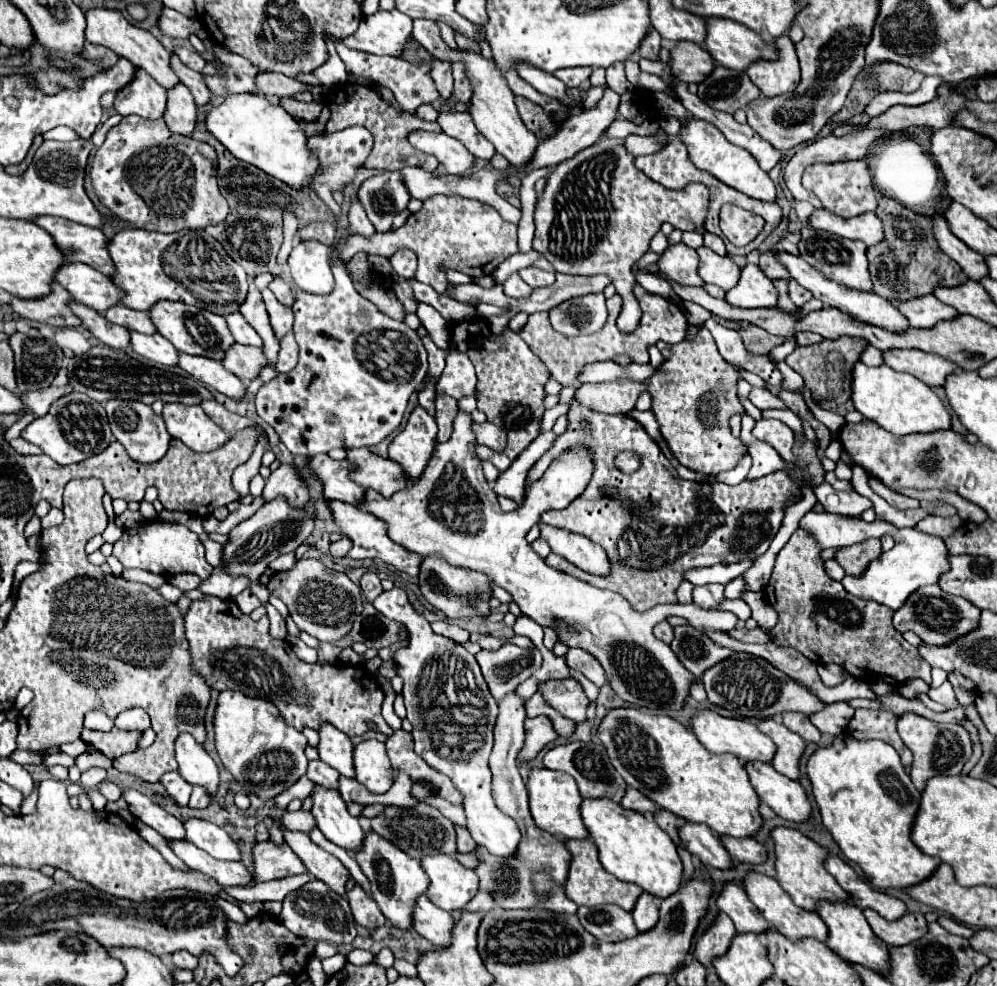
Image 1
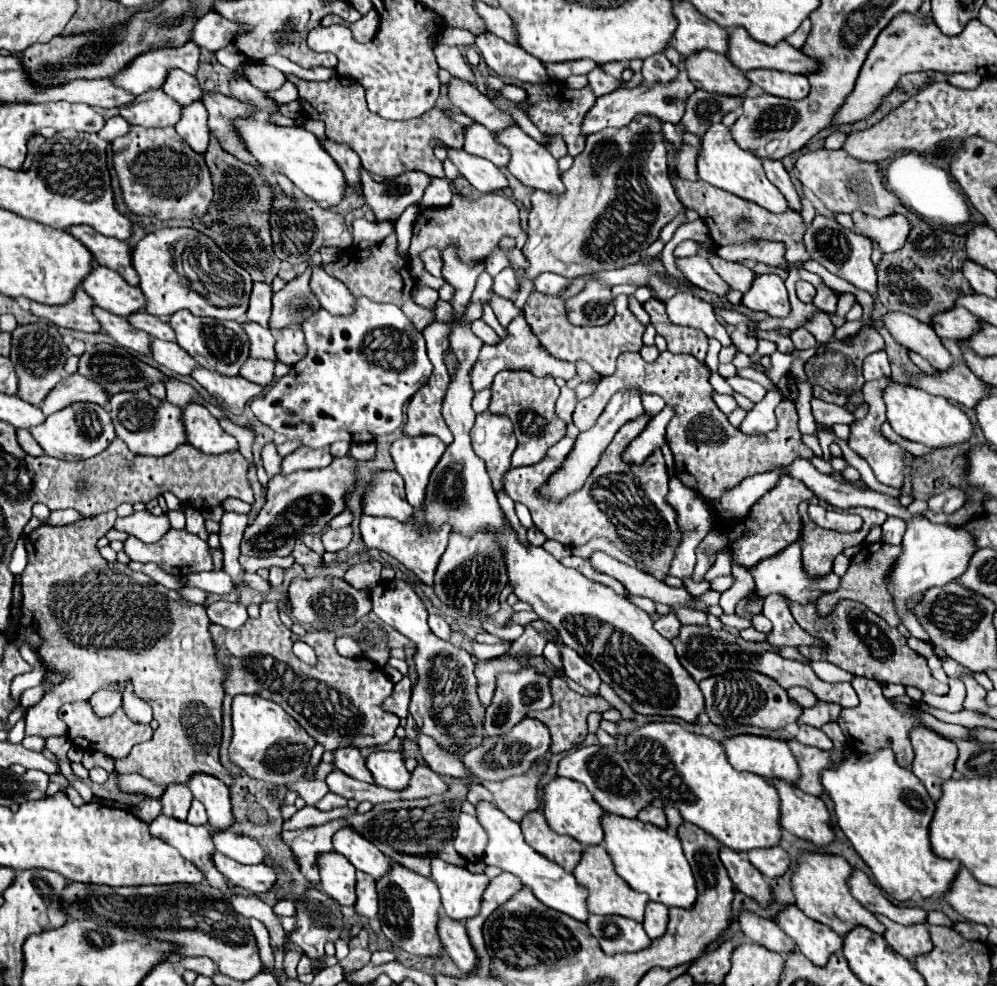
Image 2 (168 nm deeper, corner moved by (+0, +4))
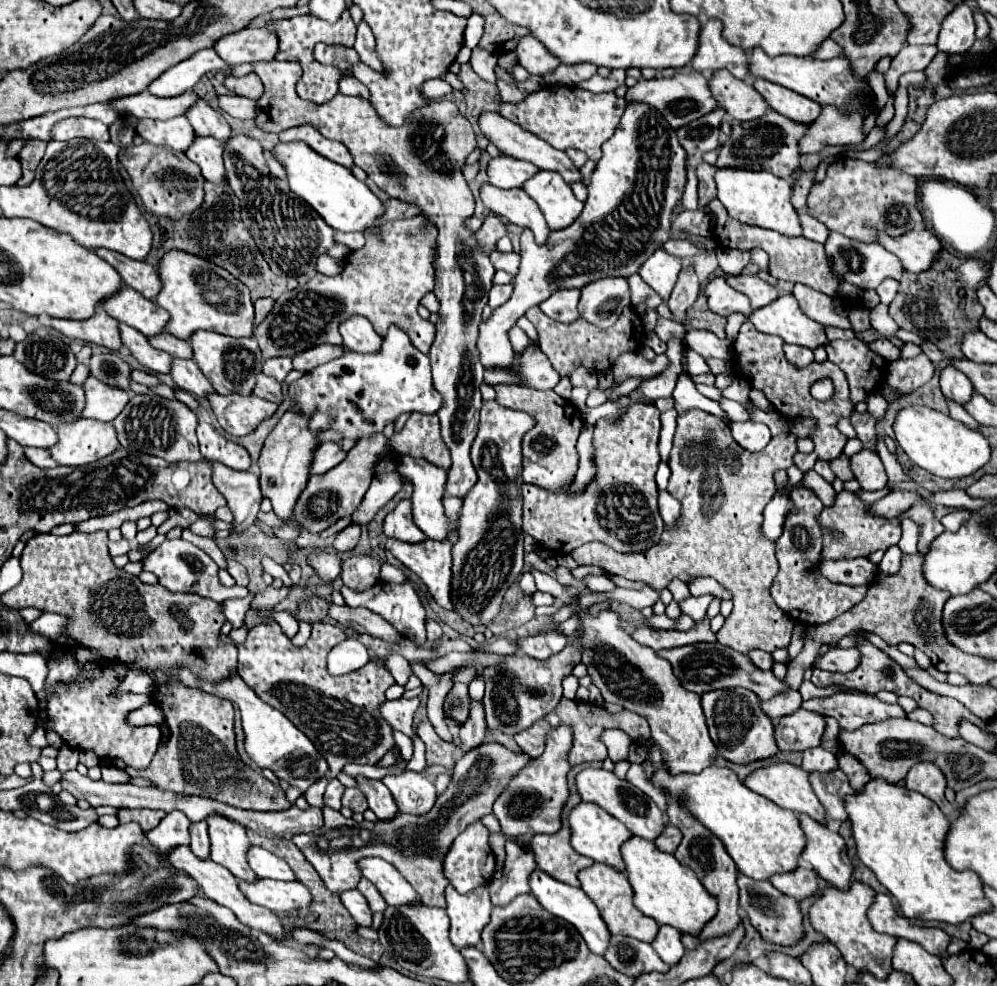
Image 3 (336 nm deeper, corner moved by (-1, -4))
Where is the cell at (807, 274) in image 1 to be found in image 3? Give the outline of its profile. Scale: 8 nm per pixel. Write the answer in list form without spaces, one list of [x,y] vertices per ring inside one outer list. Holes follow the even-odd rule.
[[[948,366],[948,368],[942,370],[942,374],[940,374],[940,388],[942,388],[944,398],[954,400],[960,406],[964,406],[972,398],[972,394],[974,394],[974,388],[972,388],[970,380],[954,366]]]

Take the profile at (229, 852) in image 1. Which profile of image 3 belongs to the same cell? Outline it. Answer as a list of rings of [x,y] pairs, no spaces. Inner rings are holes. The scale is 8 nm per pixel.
[[[258,846],[250,848],[250,868],[260,878],[272,878],[272,880],[284,880],[284,882],[298,880],[296,874],[292,872],[292,868],[282,858],[274,856],[272,852],[258,848]]]

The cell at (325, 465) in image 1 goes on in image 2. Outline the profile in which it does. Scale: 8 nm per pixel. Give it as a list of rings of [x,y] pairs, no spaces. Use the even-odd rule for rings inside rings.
[[[377,470],[363,494],[363,514],[389,516],[399,522],[409,522],[413,506],[405,498],[403,478],[395,470]]]

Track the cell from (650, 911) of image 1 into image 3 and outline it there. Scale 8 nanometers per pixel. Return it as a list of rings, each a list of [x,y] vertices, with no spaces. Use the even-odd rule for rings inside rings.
[[[660,926],[658,938],[654,938],[652,946],[658,952],[658,956],[670,966],[678,964],[680,958],[684,956],[684,944],[680,940],[680,934],[670,926]]]

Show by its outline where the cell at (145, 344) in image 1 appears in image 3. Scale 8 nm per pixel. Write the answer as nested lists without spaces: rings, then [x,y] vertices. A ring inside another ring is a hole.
[[[174,358],[170,376],[172,376],[172,380],[176,382],[178,388],[192,392],[196,396],[202,396],[202,398],[206,398],[214,390],[194,360]]]

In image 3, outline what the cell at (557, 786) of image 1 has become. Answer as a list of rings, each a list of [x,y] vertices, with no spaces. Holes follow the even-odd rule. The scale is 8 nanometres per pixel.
[[[582,802],[578,804],[570,818],[570,828],[572,828],[572,844],[574,844],[574,850],[582,856],[588,856],[592,858],[594,862],[602,862],[602,864],[608,864],[612,866],[614,870],[618,872],[624,872],[624,860],[622,860],[622,854],[620,854],[620,848],[626,840],[630,840],[634,834],[620,822],[620,820],[614,820],[608,812],[604,812],[600,806],[594,806],[590,802]]]

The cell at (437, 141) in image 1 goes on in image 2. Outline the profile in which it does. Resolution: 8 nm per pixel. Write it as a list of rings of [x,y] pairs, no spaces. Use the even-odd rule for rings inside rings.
[[[433,140],[433,148],[445,148],[447,150],[447,158],[457,166],[459,174],[465,176],[473,188],[477,188],[479,192],[487,194],[487,192],[495,192],[507,186],[507,178],[505,174],[499,172],[499,168],[495,164],[491,164],[485,158],[467,154],[465,150],[459,148],[449,148],[443,142]]]

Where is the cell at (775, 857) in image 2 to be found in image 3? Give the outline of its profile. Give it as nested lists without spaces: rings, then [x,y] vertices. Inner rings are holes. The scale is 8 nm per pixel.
[[[798,868],[790,874],[776,874],[774,878],[770,878],[770,882],[782,892],[788,894],[796,900],[804,900],[810,898],[818,892],[818,876],[814,874],[814,870],[804,870]]]

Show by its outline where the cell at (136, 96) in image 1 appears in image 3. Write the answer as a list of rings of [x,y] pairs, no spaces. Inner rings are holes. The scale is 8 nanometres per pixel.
[[[184,116],[166,120],[166,122],[156,122],[156,124],[150,124],[150,126],[138,124],[136,132],[146,142],[156,144],[156,146],[168,146],[174,152],[186,152],[196,138],[194,128],[190,126],[188,118],[184,118]]]

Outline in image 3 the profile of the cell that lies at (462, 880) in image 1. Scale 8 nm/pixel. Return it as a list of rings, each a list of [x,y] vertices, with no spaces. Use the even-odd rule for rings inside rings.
[[[452,886],[446,888],[448,918],[450,918],[450,940],[462,950],[468,946],[478,946],[480,934],[490,922],[492,902],[488,896],[488,886],[480,886],[468,894],[458,894]]]

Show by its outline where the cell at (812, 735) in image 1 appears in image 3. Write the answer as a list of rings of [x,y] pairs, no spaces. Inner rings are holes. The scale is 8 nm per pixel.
[[[820,746],[814,750],[804,750],[804,760],[802,760],[802,768],[812,774],[812,772],[830,772],[838,768],[838,760],[832,752],[822,750]]]

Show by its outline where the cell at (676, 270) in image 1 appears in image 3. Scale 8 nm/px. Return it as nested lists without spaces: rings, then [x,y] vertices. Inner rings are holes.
[[[714,278],[706,286],[706,298],[708,298],[708,306],[714,314],[720,314],[720,316],[730,316],[734,312],[740,312],[744,316],[752,314],[748,296],[730,288],[724,278]]]

